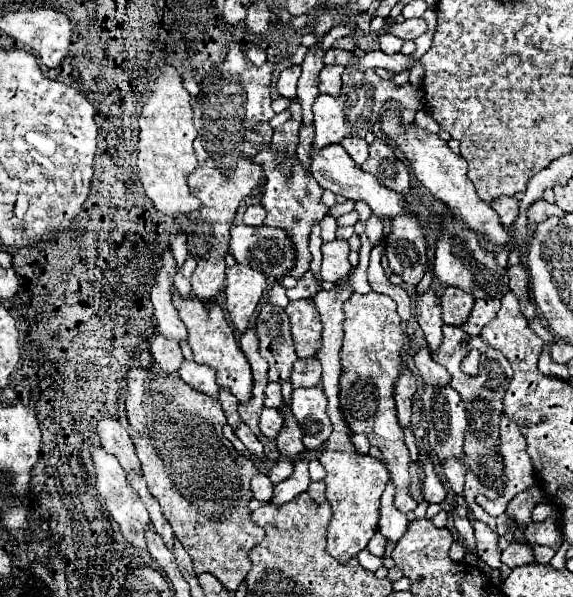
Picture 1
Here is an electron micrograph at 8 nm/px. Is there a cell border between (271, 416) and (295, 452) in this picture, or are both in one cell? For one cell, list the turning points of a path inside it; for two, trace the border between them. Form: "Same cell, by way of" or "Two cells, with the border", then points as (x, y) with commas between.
Two cells, with the border (276, 440), (285, 426), (288, 425), (285, 412), (281, 408)

